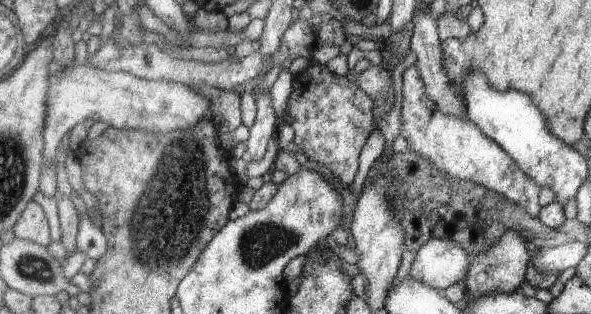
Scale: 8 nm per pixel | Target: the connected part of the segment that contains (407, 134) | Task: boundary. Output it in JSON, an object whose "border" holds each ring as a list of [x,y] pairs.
{"border":[[[415,65],[403,72],[401,94],[403,94],[401,136],[407,140],[411,151],[433,161],[447,175],[483,185],[526,209],[531,216],[538,216],[542,208],[539,204],[542,185],[527,176],[510,153],[498,142],[491,140],[478,125],[469,119],[461,120],[459,117],[443,114],[427,96],[426,84],[423,84],[422,76],[419,76]]]}

